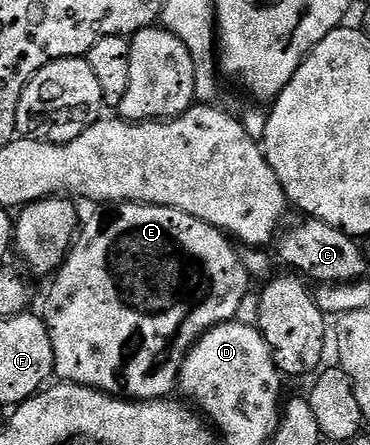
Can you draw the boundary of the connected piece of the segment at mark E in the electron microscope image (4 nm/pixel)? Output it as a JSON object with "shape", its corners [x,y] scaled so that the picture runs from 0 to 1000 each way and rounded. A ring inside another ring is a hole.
{"shape":[[[330,452],[251,470],[259,472],[241,488],[235,481],[224,490],[222,512],[195,553],[195,566],[149,616],[138,634],[141,652],[130,658],[124,719],[135,744],[135,771],[146,780],[149,845],[173,861],[230,865],[268,883],[292,883],[303,892],[332,892],[351,901],[427,901],[451,894],[462,885],[454,881],[478,872],[492,816],[541,757],[581,730],[630,719],[646,706],[638,701],[670,658],[670,640],[676,643],[670,611],[649,587],[641,553],[597,515],[578,512],[568,501],[546,501],[546,492],[524,492],[524,483],[503,483],[503,474],[481,474],[446,461],[386,461],[381,452]]]}

